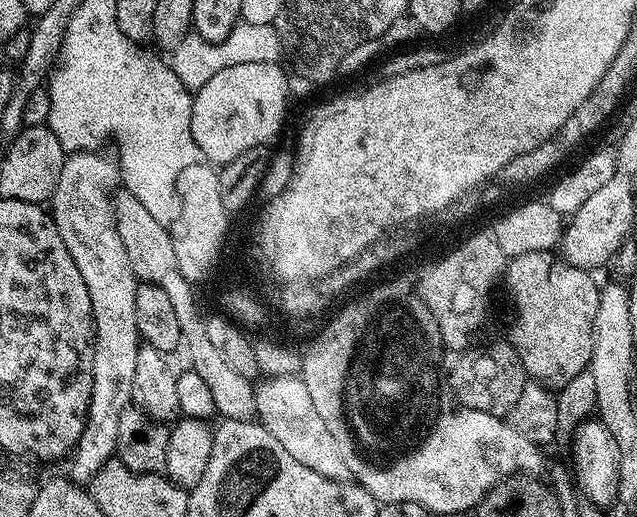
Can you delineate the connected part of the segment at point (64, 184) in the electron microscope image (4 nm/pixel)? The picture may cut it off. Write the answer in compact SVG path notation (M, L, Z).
M81 150L71 152L64 157L61 176L57 180L57 188L49 199L49 213L55 219L57 231L61 234L65 246L69 250L81 277L88 289L88 304L92 310L95 325L95 355L93 356L92 396L87 409L87 423L81 432L81 440L75 445L70 455L72 482L89 484L97 476L107 459L116 457L117 423L121 420L121 412L132 405L133 376L136 375L137 356L141 347L141 335L137 328L137 288L133 268L130 266L125 247L115 223L113 195L120 189L121 171L114 157L106 158L103 152Z

